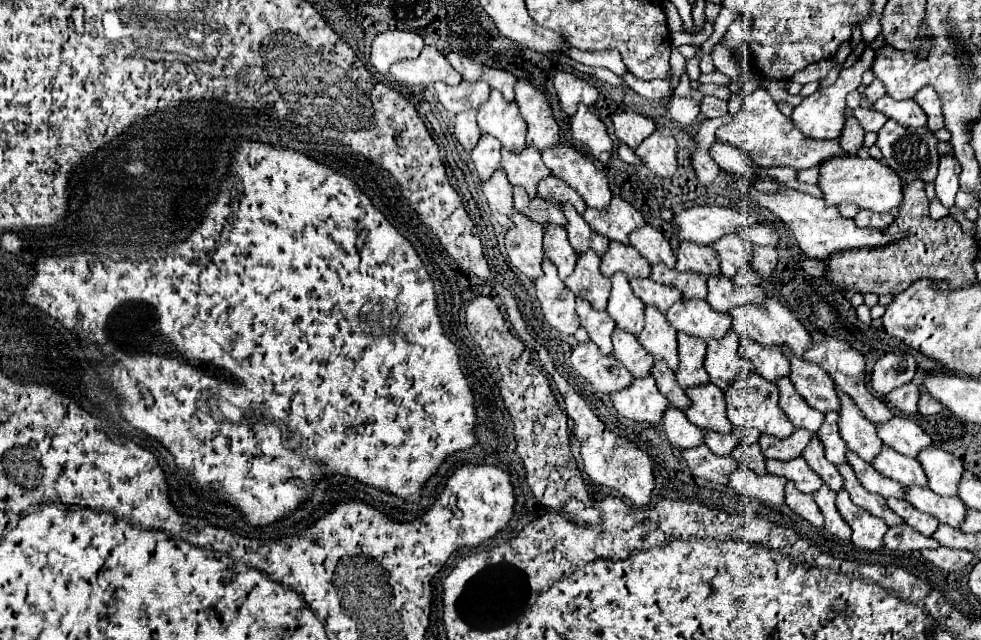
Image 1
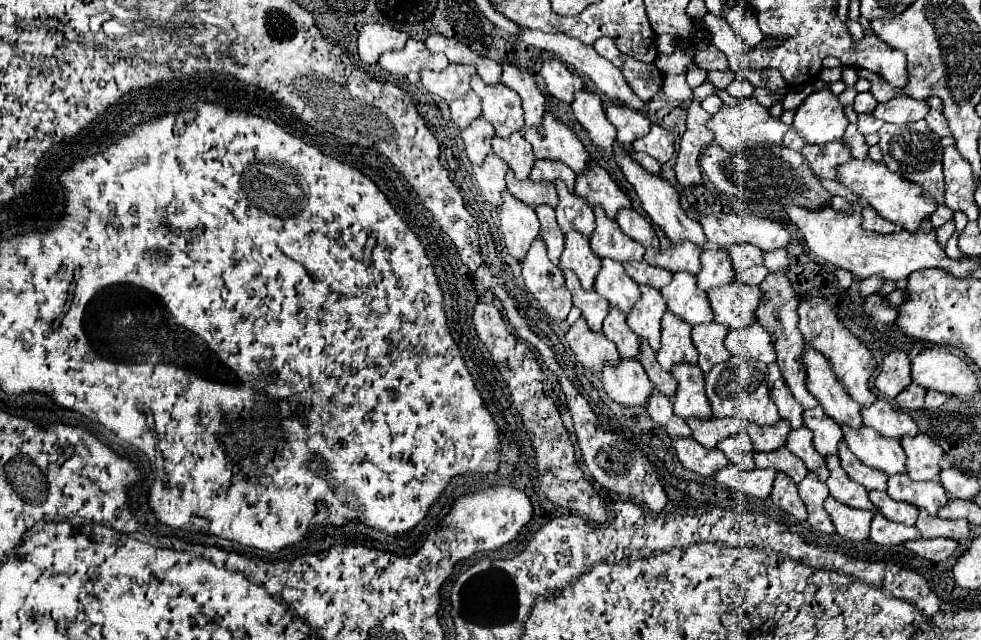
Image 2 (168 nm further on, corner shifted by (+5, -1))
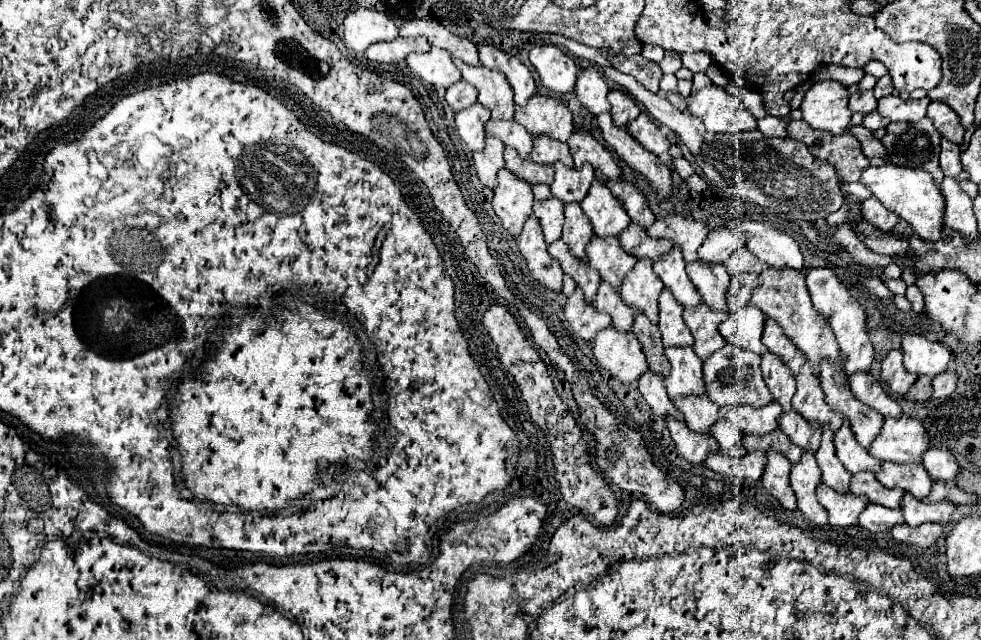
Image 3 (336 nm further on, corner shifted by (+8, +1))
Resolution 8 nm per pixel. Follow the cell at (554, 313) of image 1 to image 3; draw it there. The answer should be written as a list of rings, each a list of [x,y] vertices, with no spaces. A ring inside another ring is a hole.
[[[530,215],[528,221],[524,223],[522,233],[518,235],[518,247],[522,255],[528,259],[528,267],[532,271],[532,277],[546,285],[552,291],[562,289],[562,271],[560,263],[548,255],[544,235],[540,231],[540,221]]]

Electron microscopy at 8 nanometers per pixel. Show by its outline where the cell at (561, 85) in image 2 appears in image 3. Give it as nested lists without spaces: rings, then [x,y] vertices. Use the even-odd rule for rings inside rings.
[[[536,45],[530,51],[530,63],[536,67],[542,85],[554,93],[570,93],[576,83],[576,63],[556,45]]]

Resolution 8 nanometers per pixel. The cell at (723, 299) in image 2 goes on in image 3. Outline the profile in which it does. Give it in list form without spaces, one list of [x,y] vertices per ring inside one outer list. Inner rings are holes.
[[[700,259],[696,263],[690,263],[686,267],[692,283],[696,285],[696,289],[702,295],[702,301],[714,309],[714,311],[728,311],[726,305],[726,293],[730,287],[730,277],[728,271],[724,267],[724,263],[716,265],[716,267],[704,267],[704,263],[700,263]]]

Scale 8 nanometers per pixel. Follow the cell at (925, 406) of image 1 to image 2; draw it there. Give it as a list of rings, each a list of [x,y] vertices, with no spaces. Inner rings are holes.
[[[929,391],[929,393],[925,395],[925,409],[937,409],[937,407],[941,407],[941,405],[945,403],[945,399],[947,399],[945,393]]]

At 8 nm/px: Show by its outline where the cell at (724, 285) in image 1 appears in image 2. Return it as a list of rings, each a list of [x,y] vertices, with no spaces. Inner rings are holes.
[[[705,249],[701,253],[701,265],[703,269],[697,275],[697,285],[703,293],[707,293],[713,287],[727,285],[735,279],[729,257],[725,257],[719,249]]]

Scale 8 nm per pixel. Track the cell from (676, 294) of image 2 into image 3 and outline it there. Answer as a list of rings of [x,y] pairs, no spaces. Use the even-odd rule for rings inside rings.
[[[672,247],[668,253],[664,253],[656,263],[654,263],[654,271],[658,273],[658,277],[662,279],[664,287],[668,287],[676,301],[686,305],[698,305],[700,293],[696,291],[696,287],[692,287],[692,281],[686,275],[686,261],[682,257],[680,247]]]

